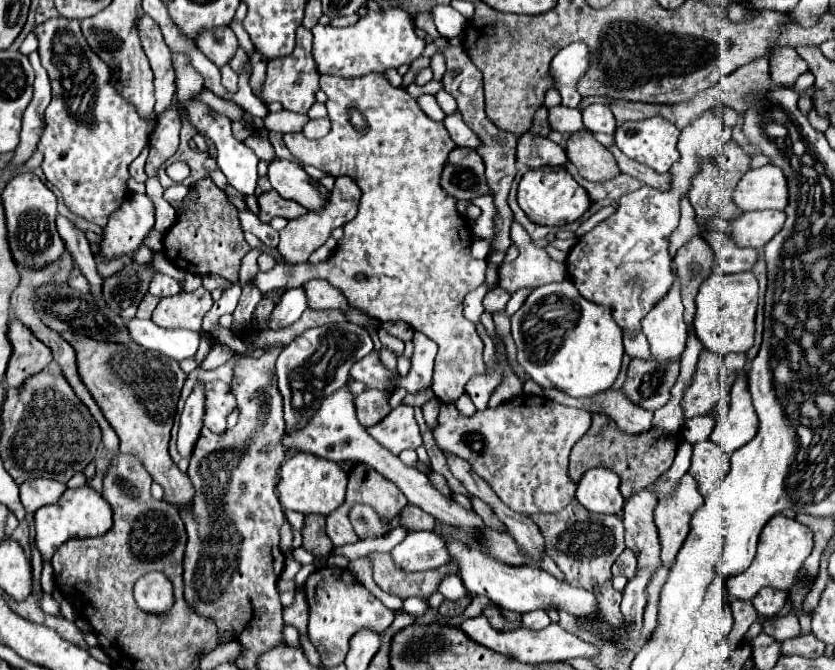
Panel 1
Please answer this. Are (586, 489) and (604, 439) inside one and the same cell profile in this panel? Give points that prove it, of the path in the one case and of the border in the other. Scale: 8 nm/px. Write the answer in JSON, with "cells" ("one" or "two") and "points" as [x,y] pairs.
{"cells":"two","points":[[577,484],[581,480],[581,477],[589,469],[594,469],[595,467],[604,467],[608,470],[614,471],[620,477],[622,494],[626,500]]}

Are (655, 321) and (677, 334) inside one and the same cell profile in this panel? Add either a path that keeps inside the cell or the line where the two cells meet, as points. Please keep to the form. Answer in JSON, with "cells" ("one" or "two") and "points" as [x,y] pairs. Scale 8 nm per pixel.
{"cells":"one","points":[[666,327]]}

